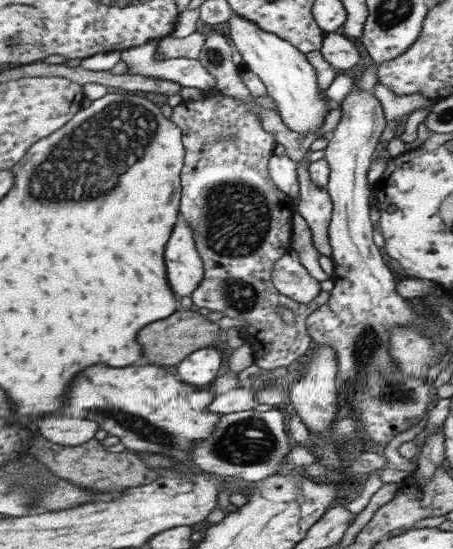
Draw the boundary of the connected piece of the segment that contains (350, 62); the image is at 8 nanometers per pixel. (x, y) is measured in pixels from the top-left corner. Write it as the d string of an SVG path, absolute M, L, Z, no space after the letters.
M326 33L318 52L320 52L322 60L328 62L332 69L335 68L343 72L353 68L358 64L358 60L361 60L360 52L356 46L344 35Z

